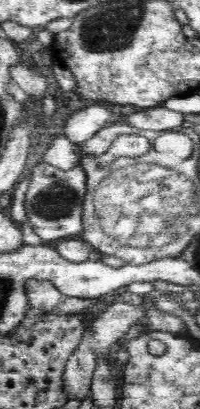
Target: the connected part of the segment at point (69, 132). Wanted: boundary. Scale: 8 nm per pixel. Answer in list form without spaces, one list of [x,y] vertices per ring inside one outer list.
[[[94,103],[91,107],[69,115],[64,125],[64,135],[69,141],[81,144],[91,139],[95,133],[103,129],[114,119],[113,107],[100,106]]]

